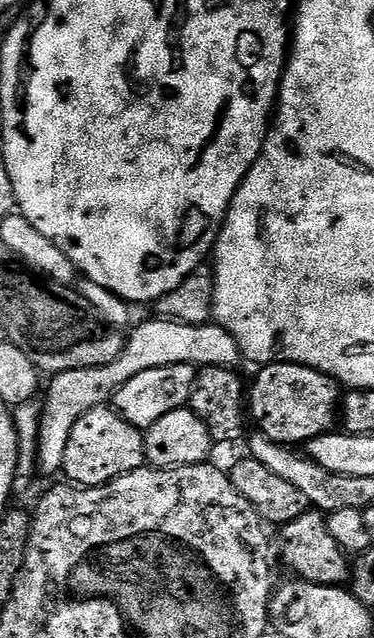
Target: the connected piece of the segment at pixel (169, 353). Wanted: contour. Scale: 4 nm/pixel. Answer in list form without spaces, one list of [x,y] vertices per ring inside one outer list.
[[[165,318],[153,319],[144,321],[138,329],[135,327],[126,336],[126,344],[116,362],[108,362],[108,366],[60,372],[51,379],[54,381],[46,392],[46,405],[41,405],[38,421],[36,468],[41,475],[42,472],[46,476],[59,475],[62,472],[72,426],[76,426],[76,422],[80,422],[80,418],[84,418],[88,410],[103,407],[114,392],[120,390],[124,382],[128,382],[128,378],[136,378],[136,374],[144,374],[144,370],[160,366],[193,364],[199,369],[228,368],[237,365],[237,360],[240,360],[236,338],[218,324],[181,324]]]

